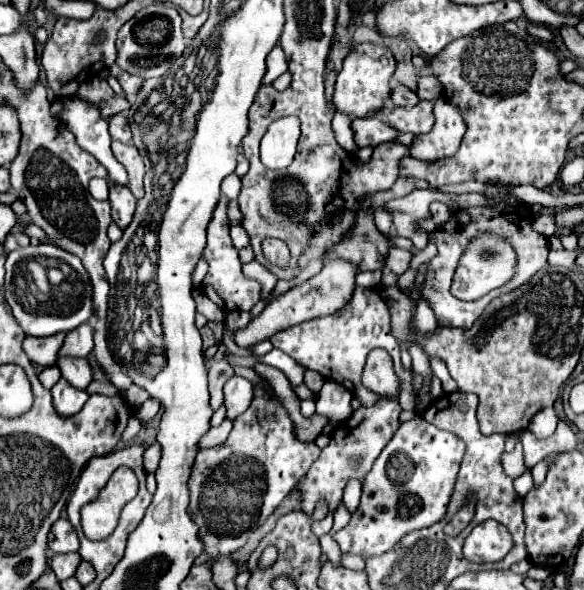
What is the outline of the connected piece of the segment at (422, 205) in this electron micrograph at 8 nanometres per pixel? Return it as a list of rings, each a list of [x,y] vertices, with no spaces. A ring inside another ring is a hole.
[[[415,189],[407,197],[393,199],[387,203],[387,209],[393,213],[393,225],[397,229],[397,235],[407,237],[413,241],[415,249],[425,249],[427,247],[427,235],[429,231],[419,227],[421,219],[429,219],[431,211],[429,205],[433,201],[441,203],[458,203],[461,206],[489,206],[491,202],[480,193],[469,193],[462,195],[449,195],[439,189]]]

